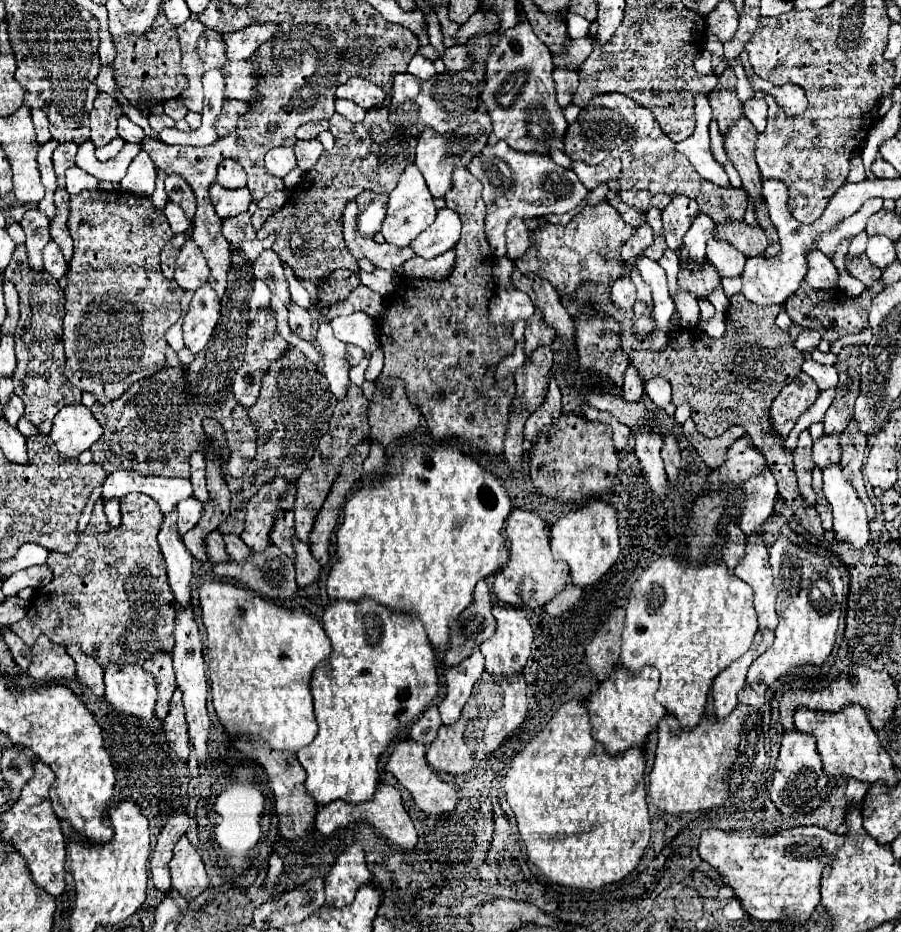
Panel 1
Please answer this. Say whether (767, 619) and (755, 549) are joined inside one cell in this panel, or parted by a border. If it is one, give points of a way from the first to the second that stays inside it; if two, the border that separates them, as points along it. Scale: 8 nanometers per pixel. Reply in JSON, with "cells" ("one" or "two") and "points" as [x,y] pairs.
{"cells":"one","points":[[759,584]]}

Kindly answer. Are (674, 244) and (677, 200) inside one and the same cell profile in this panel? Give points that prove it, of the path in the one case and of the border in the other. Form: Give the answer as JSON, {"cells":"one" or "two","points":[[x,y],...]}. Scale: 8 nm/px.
{"cells":"one","points":[[679,236],[682,228]]}

